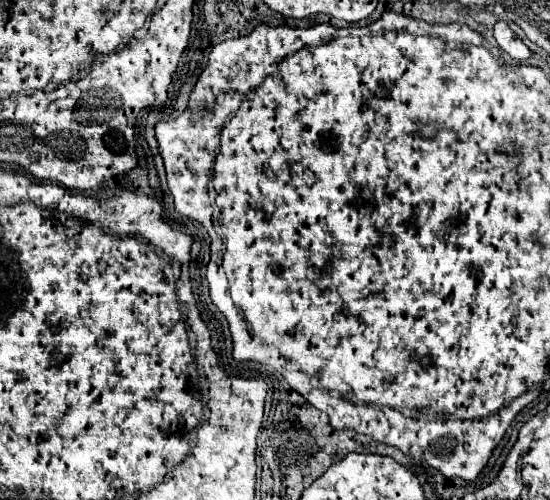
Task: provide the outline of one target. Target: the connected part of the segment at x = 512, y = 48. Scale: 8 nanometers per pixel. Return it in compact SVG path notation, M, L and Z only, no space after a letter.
M505 22L495 24L495 40L515 60L527 60L531 56L531 50L525 46L525 42Z

